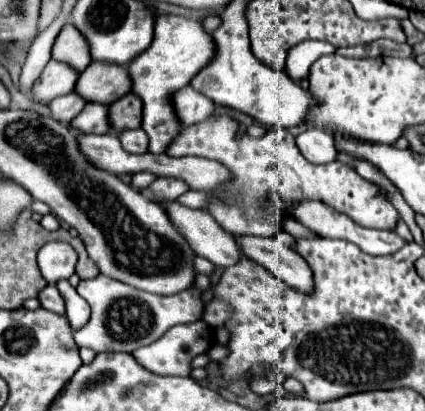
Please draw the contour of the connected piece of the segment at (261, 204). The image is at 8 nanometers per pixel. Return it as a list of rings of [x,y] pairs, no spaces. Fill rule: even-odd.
[[[216,115],[208,121],[182,127],[176,139],[166,147],[166,155],[184,157],[184,155],[198,155],[206,159],[220,161],[230,173],[232,181],[220,185],[220,189],[208,191],[208,213],[216,219],[216,223],[232,233],[234,237],[244,235],[260,235],[260,237],[274,237],[280,229],[282,217],[292,217],[292,205],[300,201],[324,201],[336,213],[348,215],[352,221],[360,223],[362,227],[374,229],[388,229],[394,231],[398,223],[398,211],[386,201],[380,189],[364,181],[356,171],[340,161],[314,165],[308,163],[302,153],[298,151],[294,137],[290,131],[282,129],[268,129],[262,137],[248,137],[238,135],[238,123],[232,115]],[[280,197],[284,209],[278,211],[272,207],[272,199]]]

